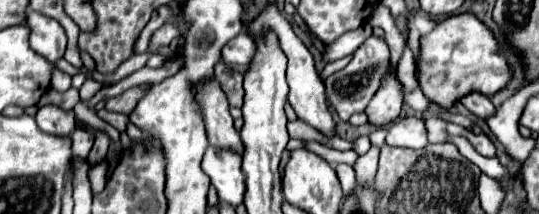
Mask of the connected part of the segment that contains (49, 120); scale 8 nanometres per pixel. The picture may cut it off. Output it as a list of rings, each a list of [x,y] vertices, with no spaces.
[[[48,104],[38,108],[36,122],[38,122],[38,128],[46,134],[50,132],[50,134],[66,136],[74,132],[74,110],[62,110],[60,106]]]

